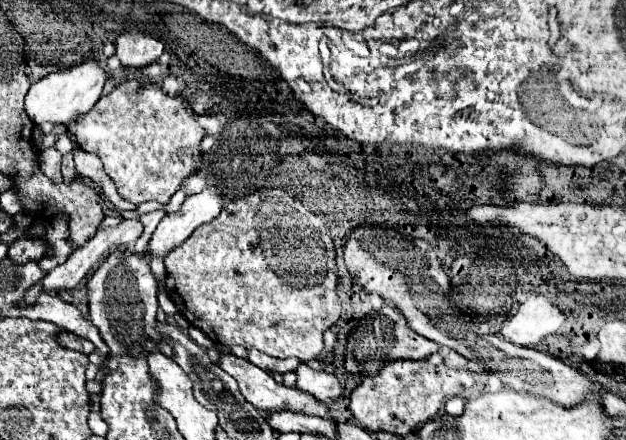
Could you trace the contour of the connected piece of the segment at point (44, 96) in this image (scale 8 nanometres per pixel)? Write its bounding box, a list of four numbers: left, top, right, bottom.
[26,61,106,125]

